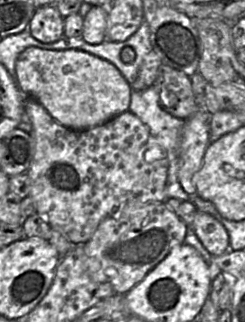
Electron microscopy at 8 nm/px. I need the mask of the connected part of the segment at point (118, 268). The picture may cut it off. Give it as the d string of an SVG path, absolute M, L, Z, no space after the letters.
M127 202L102 220L93 236L84 243L89 274L96 282L110 283L115 293L126 294L162 261L173 247L185 243L187 230L188 225L164 203Z

